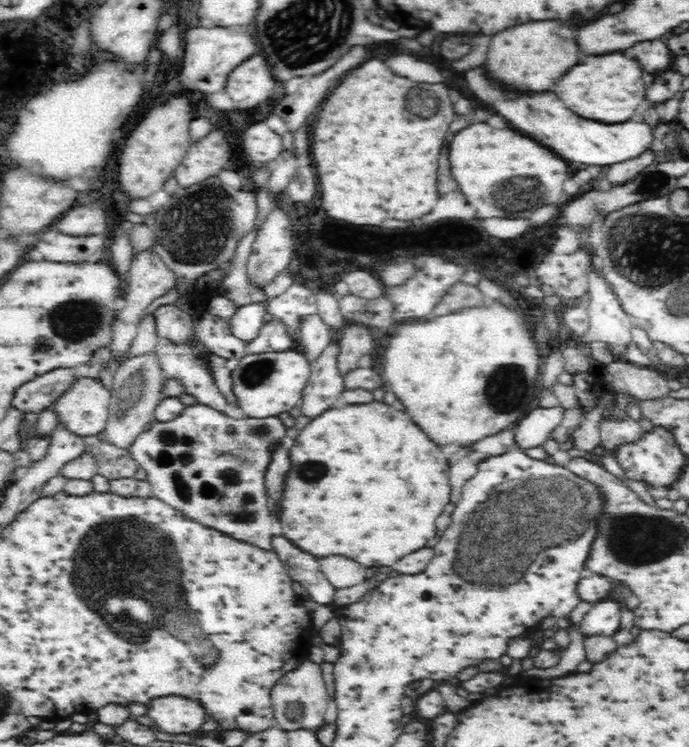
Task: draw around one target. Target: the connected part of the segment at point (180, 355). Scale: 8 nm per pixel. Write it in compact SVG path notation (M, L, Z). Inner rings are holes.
M194 334L190 338L190 342L188 340L173 342L169 338L162 338L156 344L154 350L160 367L164 371L164 376L169 379L169 383L180 384L183 387L184 394L194 397L194 400L200 404L214 407L230 418L242 419L246 417L242 409L236 404L230 404L218 389L214 371L210 370L212 368L210 367L210 356L213 354L201 340L194 340Z

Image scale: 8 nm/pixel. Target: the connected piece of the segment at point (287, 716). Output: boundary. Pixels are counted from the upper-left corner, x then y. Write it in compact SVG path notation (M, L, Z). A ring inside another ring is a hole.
M306 660L296 670L280 678L272 689L271 703L276 725L285 731L319 730L325 725L325 708L330 698L323 680L321 667L310 660Z

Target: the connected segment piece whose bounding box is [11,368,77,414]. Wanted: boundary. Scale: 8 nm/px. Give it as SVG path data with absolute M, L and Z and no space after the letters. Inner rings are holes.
M55 369L22 384L16 390L12 407L26 413L38 414L51 406L69 390L77 378L73 369Z

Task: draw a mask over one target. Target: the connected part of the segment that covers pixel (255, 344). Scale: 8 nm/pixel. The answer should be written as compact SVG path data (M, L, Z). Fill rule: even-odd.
M276 320L264 322L259 335L247 343L250 354L266 354L266 352L286 352L292 348L288 328Z

